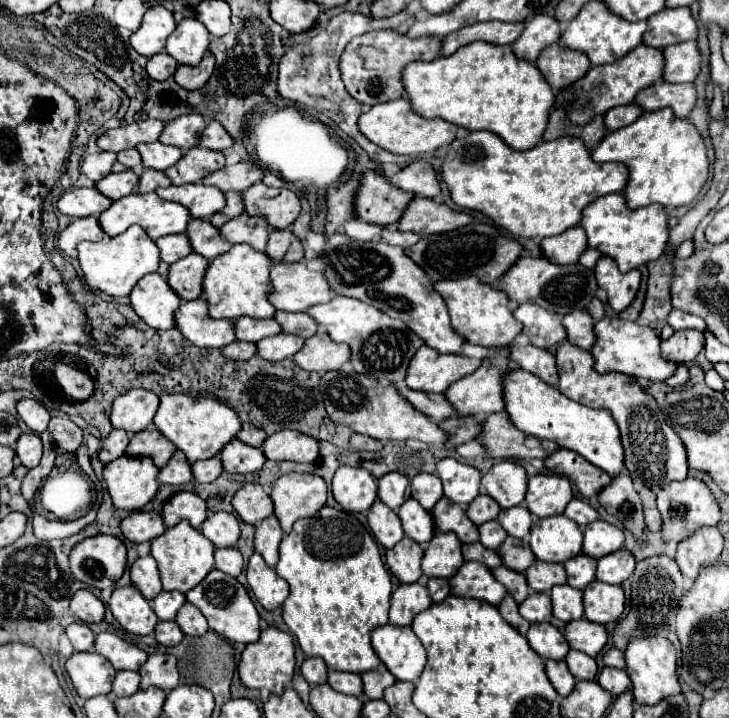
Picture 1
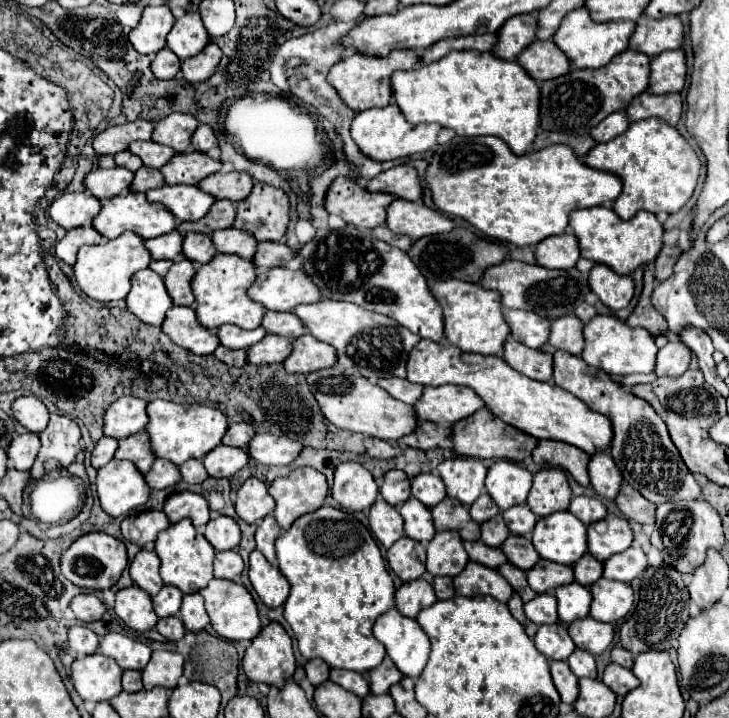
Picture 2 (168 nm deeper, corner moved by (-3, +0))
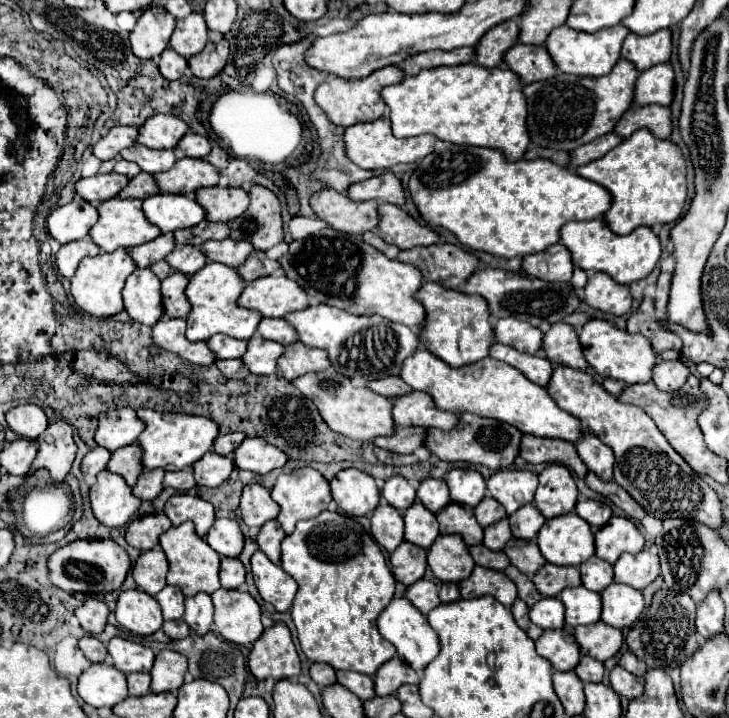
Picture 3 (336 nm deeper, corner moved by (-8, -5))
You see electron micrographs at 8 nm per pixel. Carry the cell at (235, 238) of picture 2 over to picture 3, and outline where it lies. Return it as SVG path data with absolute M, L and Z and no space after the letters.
M222 239L222 241L206 241L202 245L202 251L210 261L218 261L230 267L240 267L246 257L254 251L254 247L248 241L234 241L234 239Z

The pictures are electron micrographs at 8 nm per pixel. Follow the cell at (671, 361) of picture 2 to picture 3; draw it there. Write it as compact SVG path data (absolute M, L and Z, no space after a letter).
M662 359L654 367L652 381L662 391L676 391L676 389L680 389L686 383L688 375L690 375L690 369L688 369L688 365L682 359L672 359L672 361L664 361Z

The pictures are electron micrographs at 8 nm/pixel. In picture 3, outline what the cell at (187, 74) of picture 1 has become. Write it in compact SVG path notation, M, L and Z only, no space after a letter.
M222 39L220 43L208 43L202 53L188 59L188 65L198 79L212 79L224 69L226 59L228 59L228 43Z

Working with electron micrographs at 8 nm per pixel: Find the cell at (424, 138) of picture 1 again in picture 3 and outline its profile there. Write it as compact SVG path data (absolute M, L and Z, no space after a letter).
M380 117L372 123L356 123L348 127L344 133L344 141L346 141L348 157L362 169L388 169L398 163L414 163L414 161L424 159L428 153L434 151L436 137L420 135L420 137L410 137L410 139L398 139L392 135L392 125L388 117Z

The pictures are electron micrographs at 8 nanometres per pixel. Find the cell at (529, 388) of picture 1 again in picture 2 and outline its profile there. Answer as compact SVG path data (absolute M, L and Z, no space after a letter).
M421 340L407 358L407 380L423 386L467 386L481 396L489 412L495 412L495 416L537 440L561 440L585 450L587 454L605 450L611 444L611 422L605 416L589 410L579 398L551 382L535 382L515 372L501 356L465 354L457 346Z

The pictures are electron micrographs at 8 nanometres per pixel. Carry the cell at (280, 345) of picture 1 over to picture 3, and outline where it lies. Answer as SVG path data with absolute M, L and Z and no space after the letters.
M256 333L248 339L248 349L242 361L256 375L270 375L276 371L278 359L282 357L282 353L284 353L284 345L262 339L260 333Z

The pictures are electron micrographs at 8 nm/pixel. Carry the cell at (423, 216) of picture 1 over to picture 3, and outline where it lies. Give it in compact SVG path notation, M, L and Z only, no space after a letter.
M382 203L378 207L378 213L378 229L382 239L392 245L398 245L400 249L410 249L416 245L434 245L440 239L440 235L432 227L418 223L410 213L406 213L398 205Z

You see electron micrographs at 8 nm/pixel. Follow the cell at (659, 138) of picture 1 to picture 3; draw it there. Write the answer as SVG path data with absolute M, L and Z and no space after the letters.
M648 129L632 133L630 139L624 139L604 157L578 167L576 173L600 183L612 193L612 207L604 213L604 219L618 235L628 235L640 225L652 227L656 223L676 221L688 199L686 159L680 147L670 139L654 137Z

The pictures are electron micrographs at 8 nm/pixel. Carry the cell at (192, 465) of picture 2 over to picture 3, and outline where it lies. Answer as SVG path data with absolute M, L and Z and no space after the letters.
M180 469L180 471L166 473L164 485L172 487L176 491L190 491L192 487L196 487L196 479L194 479L192 469Z

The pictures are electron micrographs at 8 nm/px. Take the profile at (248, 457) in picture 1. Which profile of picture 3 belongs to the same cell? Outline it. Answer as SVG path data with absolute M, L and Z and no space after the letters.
M206 453L200 461L196 461L196 465L192 469L196 473L198 485L218 487L230 477L234 467L236 465L230 457L222 457L218 453Z

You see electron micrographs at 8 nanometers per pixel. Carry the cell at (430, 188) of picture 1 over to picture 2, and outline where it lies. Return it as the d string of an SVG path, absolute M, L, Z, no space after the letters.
M407 164L395 166L391 170L381 172L375 178L371 178L365 184L365 190L371 190L371 192L389 190L387 194L393 194L393 196L409 200L409 202L421 200L421 184L419 184L419 178L417 178L417 170L407 166Z

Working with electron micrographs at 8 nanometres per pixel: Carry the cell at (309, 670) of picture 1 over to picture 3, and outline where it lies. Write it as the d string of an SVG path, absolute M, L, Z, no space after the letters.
M314 663L310 667L310 677L320 687L326 687L326 685L334 685L336 683L336 671L330 665L326 665L326 663Z

